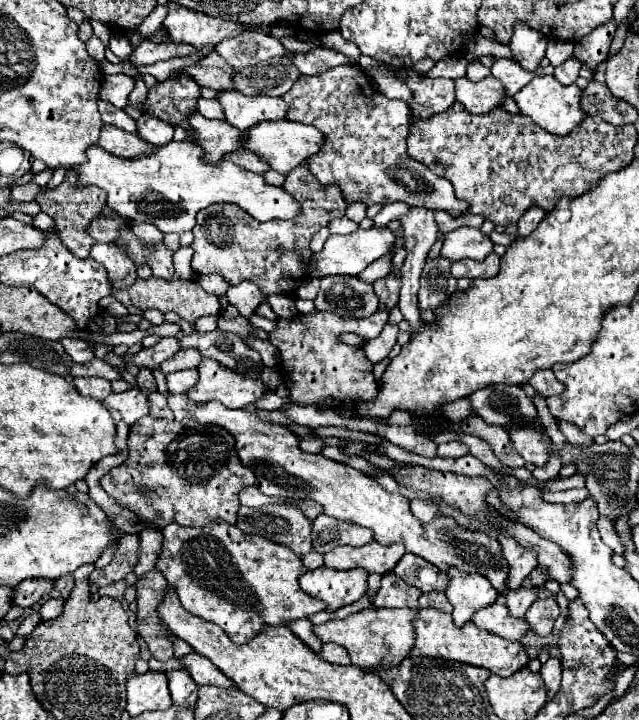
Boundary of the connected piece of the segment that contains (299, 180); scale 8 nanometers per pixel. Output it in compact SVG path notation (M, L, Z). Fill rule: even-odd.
M298 166L286 174L284 190L304 192L304 200L300 200L300 214L292 220L268 220L258 222L248 212L244 212L238 204L210 204L200 210L194 226L194 258L192 268L196 274L216 272L224 276L230 286L240 282L256 284L262 294L294 294L298 286L306 280L304 264L310 260L310 238L322 228L328 226L332 218L344 216L348 202L338 186L324 186L308 172L306 166Z

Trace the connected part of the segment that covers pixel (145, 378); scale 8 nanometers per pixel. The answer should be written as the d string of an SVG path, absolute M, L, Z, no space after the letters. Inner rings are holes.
M140 368L140 374L138 374L136 382L138 382L138 388L140 388L142 392L146 392L146 394L148 394L148 392L156 392L156 380L154 380L152 370Z

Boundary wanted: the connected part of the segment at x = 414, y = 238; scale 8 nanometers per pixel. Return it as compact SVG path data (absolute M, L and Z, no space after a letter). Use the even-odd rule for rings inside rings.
M412 208L404 218L400 218L402 222L402 236L404 236L404 246L408 250L408 256L400 268L400 280L402 280L402 288L400 288L400 312L404 316L404 320L410 324L410 330L412 334L418 332L418 328L424 326L424 320L422 320L422 314L420 314L420 308L418 308L418 288L420 288L420 274L422 274L422 268L426 264L426 256L428 256L428 250L434 246L436 238L438 238L438 230L436 230L436 224L434 224L434 212L428 210L428 208Z

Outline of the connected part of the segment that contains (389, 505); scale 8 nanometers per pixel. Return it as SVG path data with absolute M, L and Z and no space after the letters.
M168 394L168 406L174 412L176 420L192 416L202 424L216 424L228 430L236 440L236 452L240 460L246 466L260 466L254 468L254 474L258 478L256 486L264 494L294 500L314 500L322 504L324 514L370 528L374 532L374 540L380 544L404 544L406 552L424 558L444 572L448 570L448 566L456 566L462 572L476 572L486 576L500 594L506 592L506 560L502 556L500 544L488 532L472 532L458 526L452 518L446 516L434 518L430 524L422 526L412 516L408 498L404 498L402 494L384 492L374 478L366 476L360 470L338 464L322 454L302 452L296 434L292 434L286 426L260 420L256 412L230 410L218 402L198 404L192 402L186 394Z

